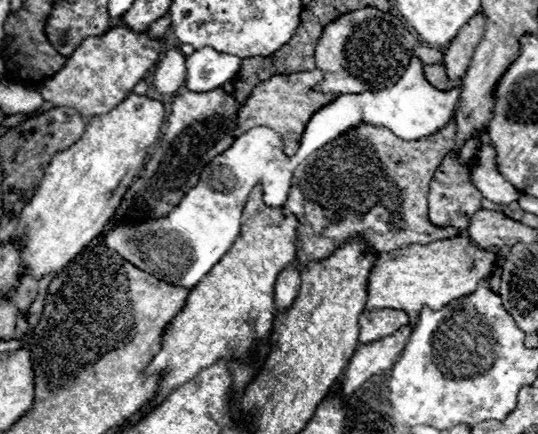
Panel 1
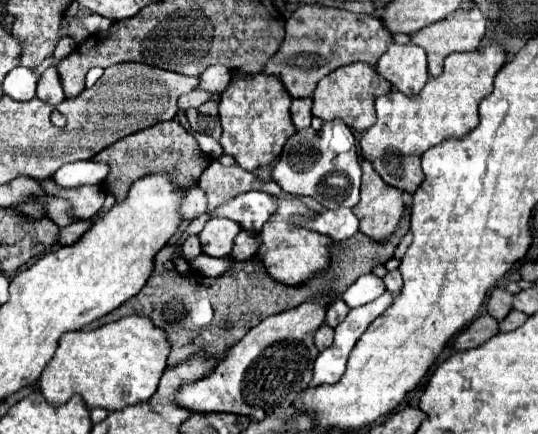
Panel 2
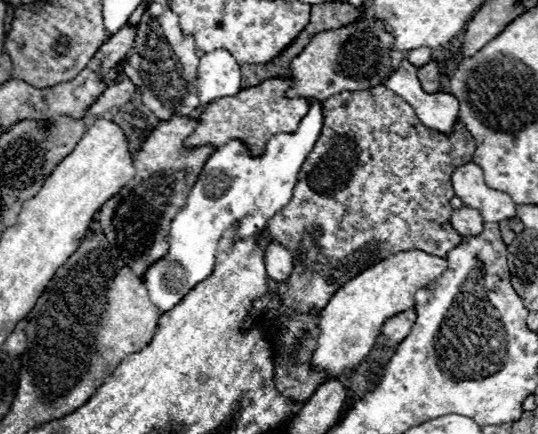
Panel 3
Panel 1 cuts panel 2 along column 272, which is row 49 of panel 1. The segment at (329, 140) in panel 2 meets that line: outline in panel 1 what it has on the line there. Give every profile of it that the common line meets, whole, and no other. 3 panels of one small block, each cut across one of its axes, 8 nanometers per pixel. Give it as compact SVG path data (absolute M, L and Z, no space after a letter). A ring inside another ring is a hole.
M178 48L166 50L152 74L152 84L158 94L176 94L186 84L186 56Z

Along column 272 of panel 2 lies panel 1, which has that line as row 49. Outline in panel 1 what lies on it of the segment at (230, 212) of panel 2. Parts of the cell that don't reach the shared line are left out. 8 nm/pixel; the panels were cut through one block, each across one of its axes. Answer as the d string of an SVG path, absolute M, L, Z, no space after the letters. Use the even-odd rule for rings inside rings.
M212 48L196 50L186 62L186 88L192 92L216 90L240 72L240 64L242 60L238 56L216 52Z

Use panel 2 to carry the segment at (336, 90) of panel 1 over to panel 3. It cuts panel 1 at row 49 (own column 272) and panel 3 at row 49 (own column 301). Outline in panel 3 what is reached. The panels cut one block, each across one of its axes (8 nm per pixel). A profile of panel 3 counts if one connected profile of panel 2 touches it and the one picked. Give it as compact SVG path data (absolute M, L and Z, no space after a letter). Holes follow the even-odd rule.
M364 18L358 22L350 22L338 30L324 30L320 34L316 34L310 40L310 46L306 46L302 50L302 54L298 54L298 58L294 58L292 62L292 94L290 90L286 92L288 98L316 98L316 100L326 100L342 90L368 90L374 88L378 84L384 84L386 78L392 74L392 66L390 66L390 52L394 50L394 36L386 32L384 22L376 20L376 18Z

